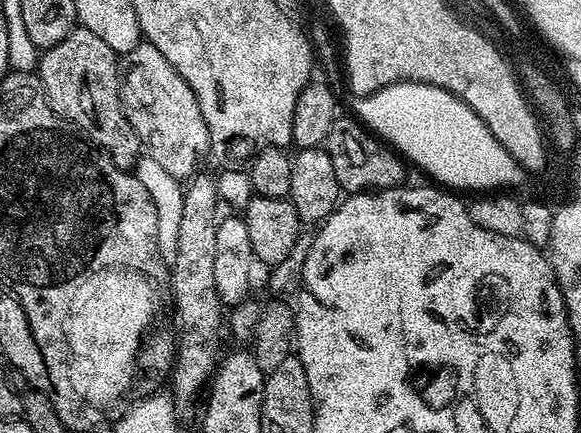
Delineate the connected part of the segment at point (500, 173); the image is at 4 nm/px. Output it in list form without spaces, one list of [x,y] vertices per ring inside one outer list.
[[[394,83],[372,95],[350,100],[352,114],[366,130],[382,139],[408,164],[416,163],[424,176],[432,175],[436,184],[447,189],[491,193],[496,189],[515,189],[525,178],[523,167],[489,133],[489,129],[457,95],[429,83]]]

